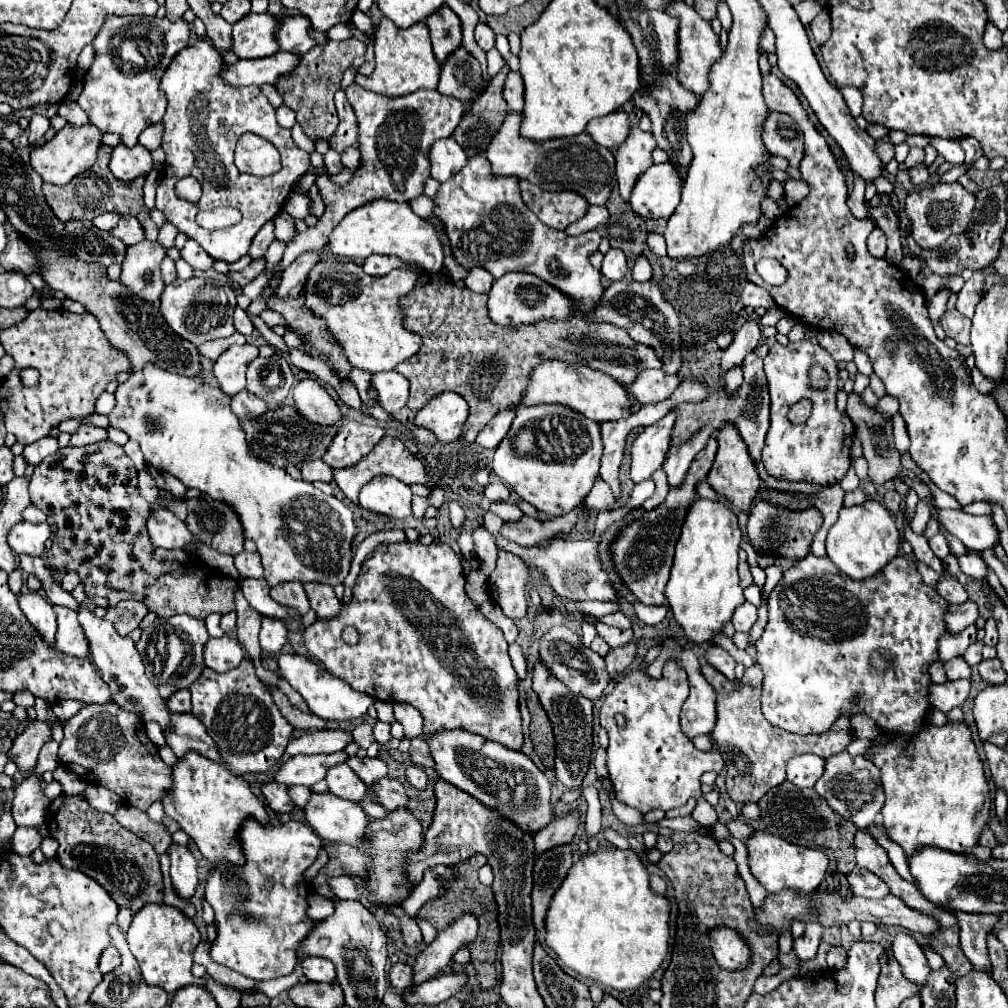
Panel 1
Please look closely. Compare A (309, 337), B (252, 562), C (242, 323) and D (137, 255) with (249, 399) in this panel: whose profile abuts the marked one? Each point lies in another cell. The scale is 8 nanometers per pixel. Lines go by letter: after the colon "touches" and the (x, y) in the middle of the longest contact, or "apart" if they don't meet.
A: apart
B: apart
C: apart
D: apart

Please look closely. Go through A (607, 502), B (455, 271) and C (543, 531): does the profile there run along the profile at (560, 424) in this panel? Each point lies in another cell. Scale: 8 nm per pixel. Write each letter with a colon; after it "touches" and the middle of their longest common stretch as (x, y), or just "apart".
A: touches (590, 489)
B: apart
C: touches (561, 515)

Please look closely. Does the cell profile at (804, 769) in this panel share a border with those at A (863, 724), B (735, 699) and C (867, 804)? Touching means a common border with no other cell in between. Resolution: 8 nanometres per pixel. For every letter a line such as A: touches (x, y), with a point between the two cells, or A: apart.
A: apart
B: touches (800, 755)
C: touches (821, 774)

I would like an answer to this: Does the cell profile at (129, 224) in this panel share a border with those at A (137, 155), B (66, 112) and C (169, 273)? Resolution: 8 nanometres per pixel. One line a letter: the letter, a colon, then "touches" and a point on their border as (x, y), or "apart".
A: apart
B: apart
C: apart

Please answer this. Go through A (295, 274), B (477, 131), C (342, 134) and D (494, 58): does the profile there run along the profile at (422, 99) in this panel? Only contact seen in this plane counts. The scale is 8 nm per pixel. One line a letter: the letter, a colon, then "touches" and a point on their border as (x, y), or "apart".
A: touches (299, 255)
B: touches (457, 125)
C: touches (354, 116)
D: apart

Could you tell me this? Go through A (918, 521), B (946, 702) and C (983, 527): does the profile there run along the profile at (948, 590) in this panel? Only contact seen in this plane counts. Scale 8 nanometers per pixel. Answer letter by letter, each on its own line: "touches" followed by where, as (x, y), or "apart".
A: apart
B: apart
C: apart

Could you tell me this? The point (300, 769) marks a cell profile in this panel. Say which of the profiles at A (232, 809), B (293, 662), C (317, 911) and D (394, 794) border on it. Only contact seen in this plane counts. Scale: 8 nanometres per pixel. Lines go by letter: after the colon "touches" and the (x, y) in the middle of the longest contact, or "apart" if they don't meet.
A: apart
B: apart
C: apart
D: apart

